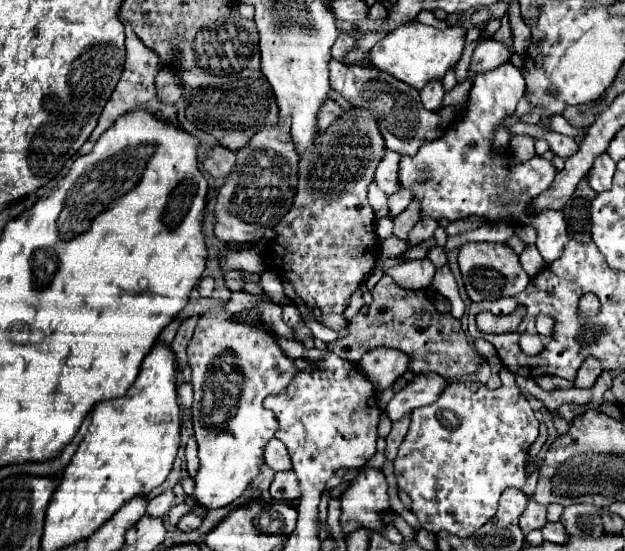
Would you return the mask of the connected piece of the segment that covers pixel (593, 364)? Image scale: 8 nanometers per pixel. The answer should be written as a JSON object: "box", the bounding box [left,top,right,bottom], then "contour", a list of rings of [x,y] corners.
{"box":[574,358,602,388],"contour":[[[586,358],[584,364],[578,370],[574,386],[578,386],[578,388],[590,388],[594,384],[594,380],[600,376],[600,372],[602,372],[602,364],[596,358]]]}

